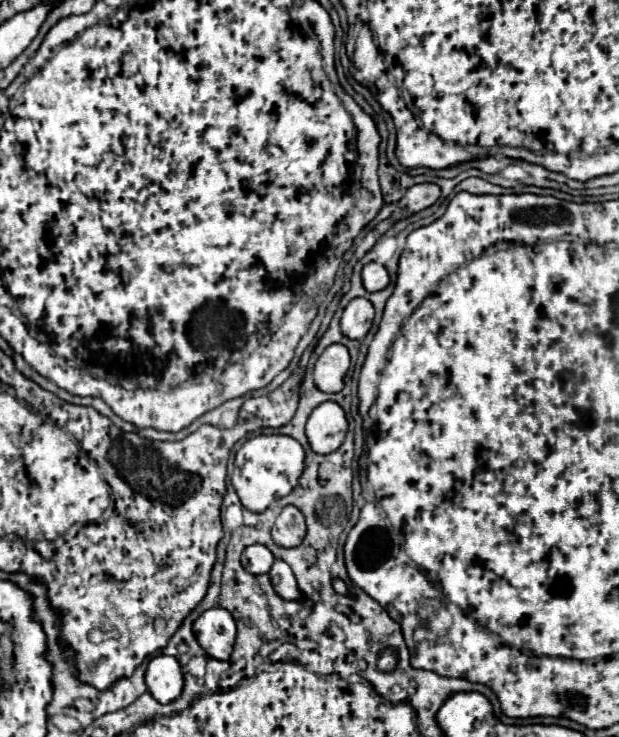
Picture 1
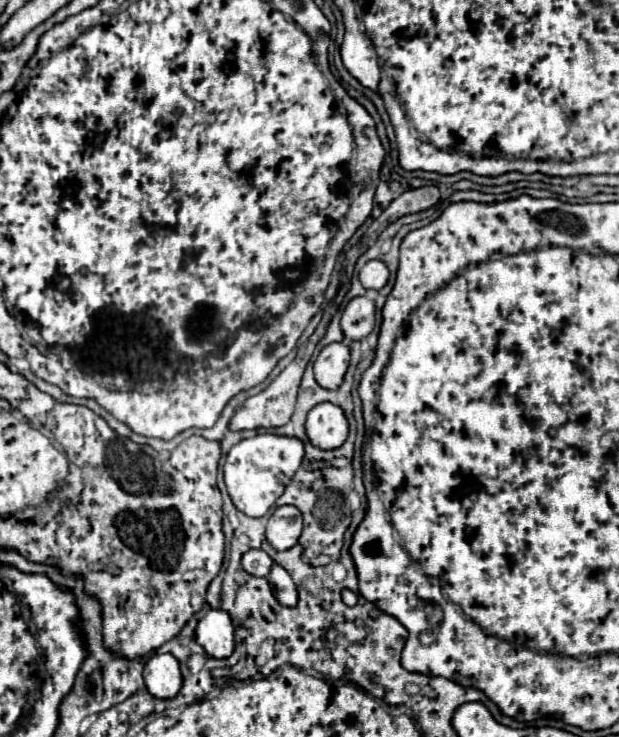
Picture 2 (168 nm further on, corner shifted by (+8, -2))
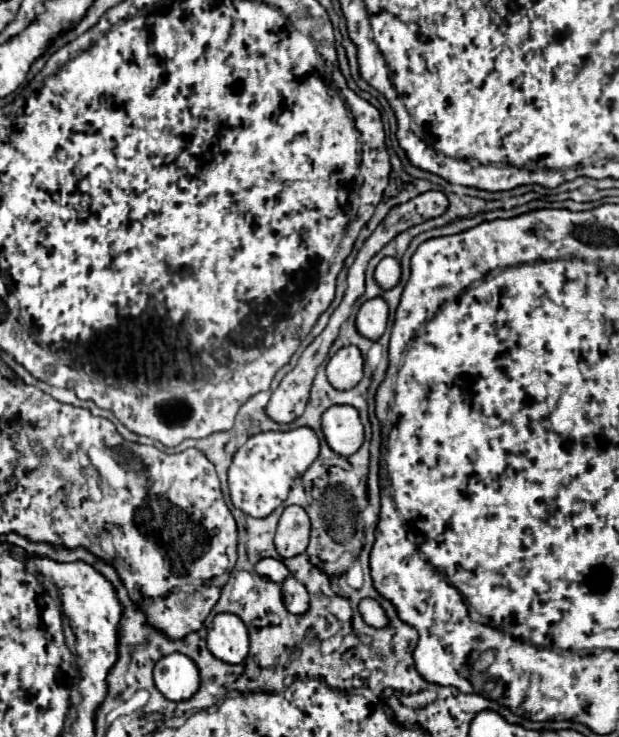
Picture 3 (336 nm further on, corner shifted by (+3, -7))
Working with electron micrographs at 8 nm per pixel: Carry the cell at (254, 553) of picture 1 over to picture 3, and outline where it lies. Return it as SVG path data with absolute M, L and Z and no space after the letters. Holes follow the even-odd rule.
M261 559L255 565L255 571L273 583L281 583L289 575L289 569L279 559Z

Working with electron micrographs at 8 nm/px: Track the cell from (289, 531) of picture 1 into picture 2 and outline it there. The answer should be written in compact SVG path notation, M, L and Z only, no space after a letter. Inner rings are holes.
M280 506L266 524L266 538L276 550L292 548L302 534L302 512L296 506Z

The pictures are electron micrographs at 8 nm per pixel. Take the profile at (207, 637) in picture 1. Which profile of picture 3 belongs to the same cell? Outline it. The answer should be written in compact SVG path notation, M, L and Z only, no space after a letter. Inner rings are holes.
M231 613L215 615L207 633L207 649L225 663L243 663L249 653L249 635L243 621Z

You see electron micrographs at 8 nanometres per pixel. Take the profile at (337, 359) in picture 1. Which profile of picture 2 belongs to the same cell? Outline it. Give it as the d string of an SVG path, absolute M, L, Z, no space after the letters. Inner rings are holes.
M334 342L328 344L316 358L314 362L314 374L316 382L328 390L336 390L350 364L350 350L344 342Z

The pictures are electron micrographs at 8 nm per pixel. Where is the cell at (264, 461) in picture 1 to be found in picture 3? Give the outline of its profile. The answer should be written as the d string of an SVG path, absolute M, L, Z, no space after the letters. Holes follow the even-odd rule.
M309 427L293 431L267 431L249 437L249 441L233 455L229 467L229 493L237 509L251 517L271 515L289 495L295 477L303 475L319 455L319 439Z

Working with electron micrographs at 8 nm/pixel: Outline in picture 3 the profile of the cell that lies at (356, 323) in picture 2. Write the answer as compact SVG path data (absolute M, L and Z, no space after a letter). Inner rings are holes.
M381 297L369 299L359 307L359 313L357 313L357 319L355 319L357 331L367 339L377 341L385 333L387 317L389 317L387 303Z

